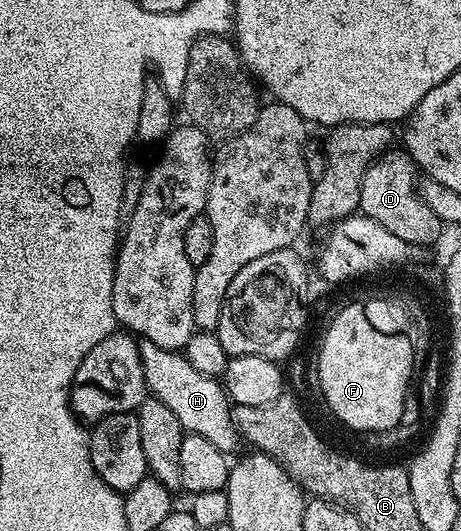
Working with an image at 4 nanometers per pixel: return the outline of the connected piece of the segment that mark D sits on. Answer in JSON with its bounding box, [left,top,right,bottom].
[359,147,442,247]

